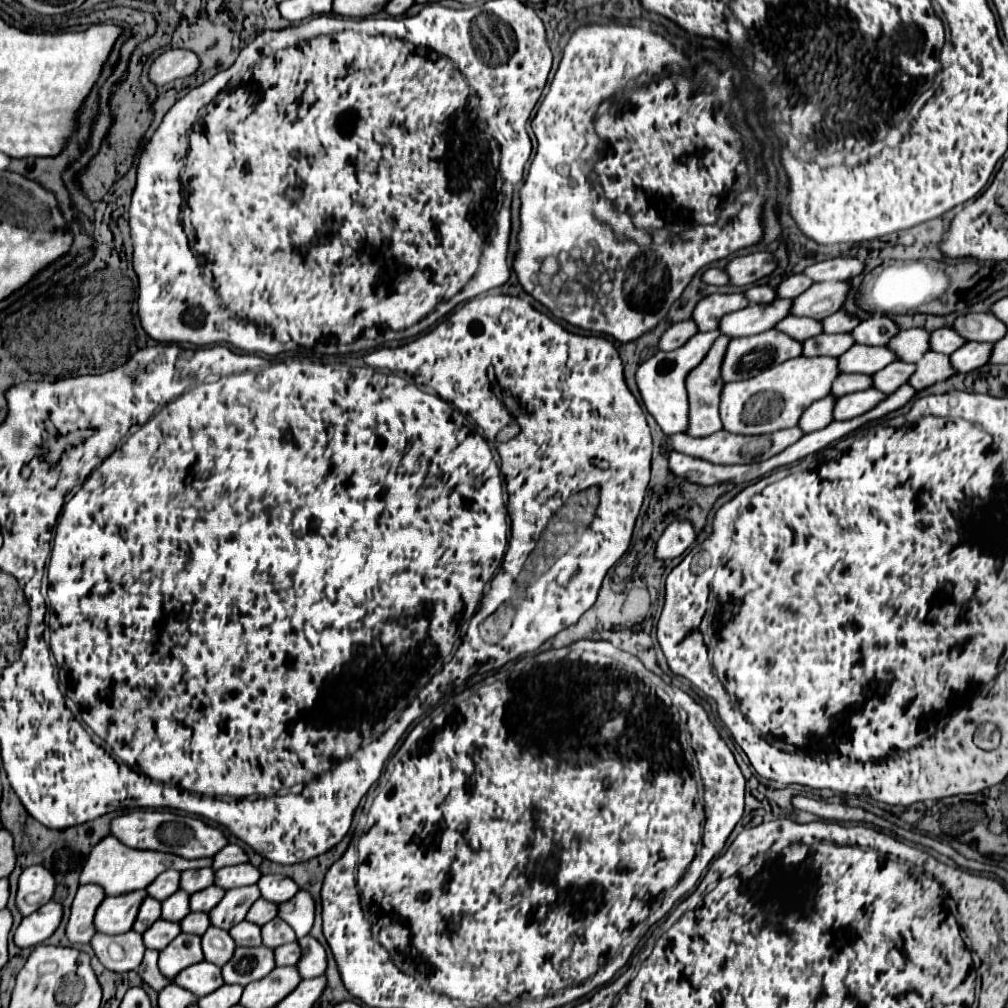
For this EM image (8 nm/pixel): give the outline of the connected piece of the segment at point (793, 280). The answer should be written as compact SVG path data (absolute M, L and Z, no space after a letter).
M789 275L787 279L783 279L775 291L779 299L795 299L797 295L801 295L801 291L805 291L811 285L811 279L805 275Z

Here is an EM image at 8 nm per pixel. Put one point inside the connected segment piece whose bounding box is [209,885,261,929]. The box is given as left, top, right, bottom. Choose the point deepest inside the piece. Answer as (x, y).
(233, 907)

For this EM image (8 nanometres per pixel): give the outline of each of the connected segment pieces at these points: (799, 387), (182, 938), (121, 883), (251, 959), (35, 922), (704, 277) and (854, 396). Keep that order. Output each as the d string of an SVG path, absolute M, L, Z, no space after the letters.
M795 357L789 359L781 365L769 367L767 371L759 373L757 377L737 381L737 383L727 383L723 387L723 395L719 401L719 417L723 419L723 429L739 435L763 435L763 433L773 433L779 429L795 427L797 419L801 413L817 399L823 399L831 391L831 383L839 375L837 371L837 361L835 357Z
M177 935L161 953L159 953L159 971L167 975L167 979L173 979L179 971L185 967L203 961L201 951L201 937L199 935Z
M107 835L105 839L101 839L87 855L81 875L79 875L79 885L87 885L87 883L95 883L99 887L103 887L105 895L123 895L123 893L131 893L137 889L145 889L159 873L167 871L167 869L175 869L175 871L185 871L185 869L201 869L201 867L209 867L211 859L183 859L177 855L167 855L167 853L159 853L159 851L141 851L141 849L131 849L125 847L123 843L119 843L117 839L113 839L111 835Z
M237 947L235 955L221 967L223 981L227 985L247 985L263 979L275 967L273 949L267 947Z
M49 901L43 907L39 907L39 911L31 913L29 917L23 917L21 925L17 927L17 931L13 935L15 945L23 949L23 947L35 947L35 945L43 943L57 929L61 915L63 915L61 903Z
M715 267L705 269L705 271L701 273L701 281L703 281L703 283L709 283L709 285L727 285L727 283L729 283L725 271L723 271L723 269L715 269Z
M867 389L867 391L857 391L857 393L851 393L851 395L843 395L835 401L833 419L835 421L845 421L845 419L853 419L857 415L863 415L865 411L875 407L885 397L887 395L877 391L877 389Z

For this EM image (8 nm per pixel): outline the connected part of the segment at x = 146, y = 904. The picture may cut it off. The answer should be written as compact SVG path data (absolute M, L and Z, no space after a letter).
M149 897L149 899L145 899L145 901L141 903L139 915L137 915L135 923L133 923L133 929L135 929L137 933L143 933L143 931L149 929L159 917L161 917L161 903L155 901L153 897Z

